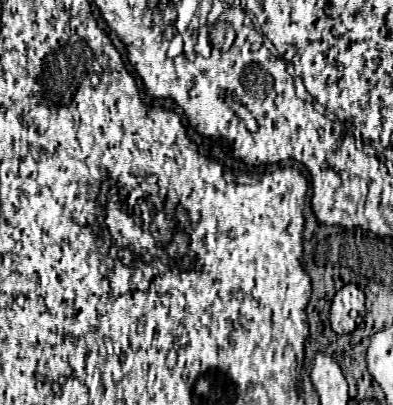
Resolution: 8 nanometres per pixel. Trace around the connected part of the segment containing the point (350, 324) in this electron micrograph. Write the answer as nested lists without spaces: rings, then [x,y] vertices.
[[[343,286],[331,304],[331,326],[337,334],[351,334],[365,318],[365,294],[355,286]]]

